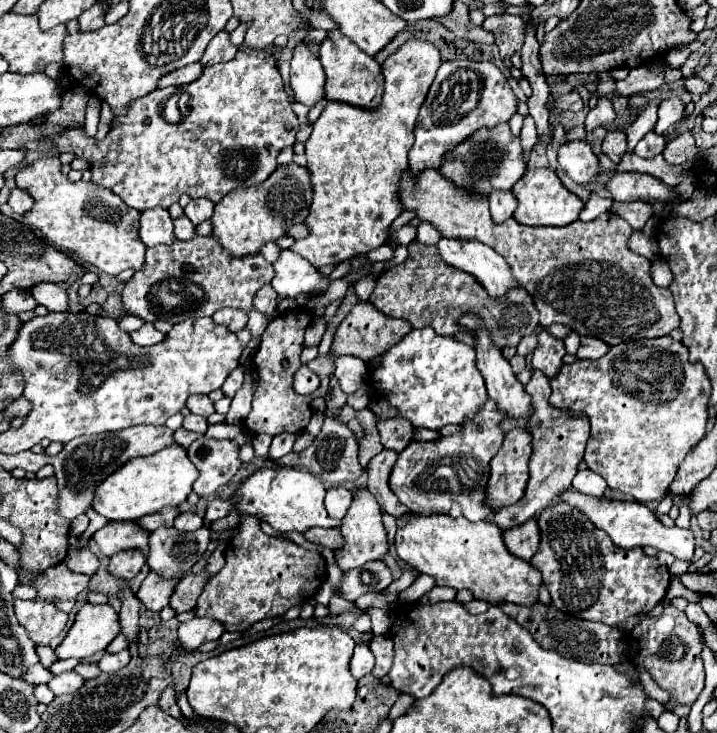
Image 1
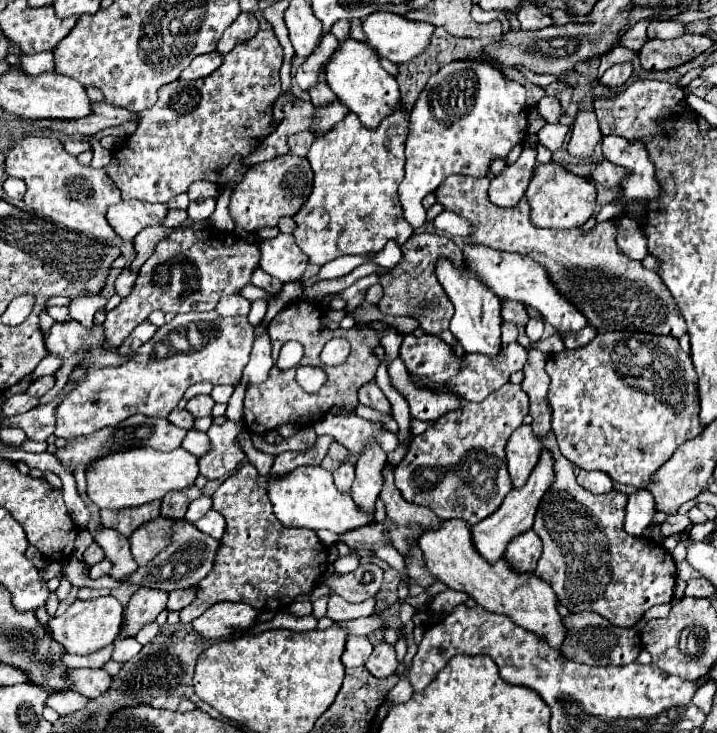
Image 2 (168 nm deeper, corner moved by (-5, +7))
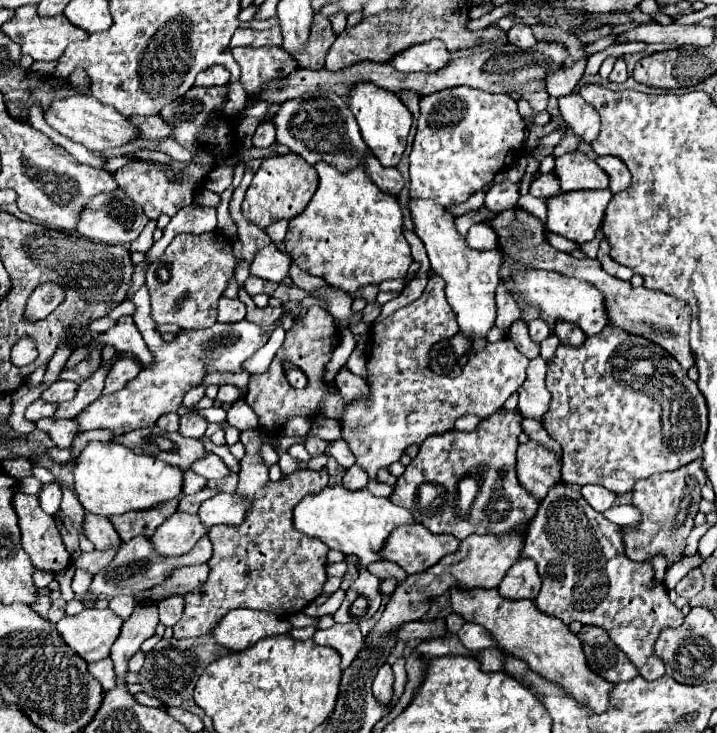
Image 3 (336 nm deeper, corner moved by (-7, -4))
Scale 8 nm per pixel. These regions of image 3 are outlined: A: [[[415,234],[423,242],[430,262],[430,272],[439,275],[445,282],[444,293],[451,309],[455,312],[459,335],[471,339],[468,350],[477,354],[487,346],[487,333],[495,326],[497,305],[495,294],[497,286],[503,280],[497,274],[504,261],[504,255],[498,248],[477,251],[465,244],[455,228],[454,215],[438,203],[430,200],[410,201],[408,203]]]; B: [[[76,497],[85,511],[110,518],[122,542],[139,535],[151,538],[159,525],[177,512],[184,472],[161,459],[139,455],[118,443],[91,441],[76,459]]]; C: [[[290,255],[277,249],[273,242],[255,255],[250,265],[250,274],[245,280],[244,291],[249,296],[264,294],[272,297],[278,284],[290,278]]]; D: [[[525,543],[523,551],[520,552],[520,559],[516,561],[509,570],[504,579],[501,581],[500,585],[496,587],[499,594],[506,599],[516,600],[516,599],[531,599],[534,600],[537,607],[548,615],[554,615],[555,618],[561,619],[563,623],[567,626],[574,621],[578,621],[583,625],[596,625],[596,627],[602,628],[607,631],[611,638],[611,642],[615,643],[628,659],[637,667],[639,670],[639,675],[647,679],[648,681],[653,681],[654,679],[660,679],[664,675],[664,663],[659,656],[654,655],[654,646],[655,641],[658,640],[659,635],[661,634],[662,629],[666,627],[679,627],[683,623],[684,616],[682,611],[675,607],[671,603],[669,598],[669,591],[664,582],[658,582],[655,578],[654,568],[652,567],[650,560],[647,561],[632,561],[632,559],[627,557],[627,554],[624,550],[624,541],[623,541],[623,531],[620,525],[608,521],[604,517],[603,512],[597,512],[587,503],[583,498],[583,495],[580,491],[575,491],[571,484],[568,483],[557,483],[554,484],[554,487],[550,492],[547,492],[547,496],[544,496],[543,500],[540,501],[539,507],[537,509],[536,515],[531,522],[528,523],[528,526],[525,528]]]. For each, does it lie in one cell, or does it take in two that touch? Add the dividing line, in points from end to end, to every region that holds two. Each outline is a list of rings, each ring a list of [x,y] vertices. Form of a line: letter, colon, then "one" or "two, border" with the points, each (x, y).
A: one
B: two, border (177, 499), (160, 502), (147, 510), (129, 510), (126, 513), (114, 514), (110, 518)
C: two, border (249, 274), (274, 281), (277, 284)
D: two, border (520, 558), (529, 558), (535, 564), (535, 570), (541, 579), (539, 590), (534, 599)

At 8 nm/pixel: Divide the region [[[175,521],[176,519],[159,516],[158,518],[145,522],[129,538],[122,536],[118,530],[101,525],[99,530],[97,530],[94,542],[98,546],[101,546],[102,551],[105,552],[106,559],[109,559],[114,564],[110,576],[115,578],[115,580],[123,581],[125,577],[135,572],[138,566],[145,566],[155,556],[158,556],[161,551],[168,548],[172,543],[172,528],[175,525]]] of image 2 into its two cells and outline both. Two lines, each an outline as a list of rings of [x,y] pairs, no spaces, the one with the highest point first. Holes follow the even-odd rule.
[[[159,516],[145,522],[130,539],[130,549],[133,560],[138,566],[145,566],[155,556],[172,543],[173,525],[176,519]]]
[[[101,525],[94,539],[105,552],[106,559],[114,564],[110,572],[112,578],[123,581],[137,570],[138,564],[133,560],[128,537],[122,536],[118,530]]]

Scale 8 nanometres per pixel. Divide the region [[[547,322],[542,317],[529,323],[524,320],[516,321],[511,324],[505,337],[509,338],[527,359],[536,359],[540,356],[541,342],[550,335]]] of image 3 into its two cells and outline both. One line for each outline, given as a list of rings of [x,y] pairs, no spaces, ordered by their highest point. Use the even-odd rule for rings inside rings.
[[[537,318],[529,321],[528,323],[528,332],[531,336],[531,340],[534,340],[534,343],[541,344],[544,339],[547,339],[550,335],[550,328],[547,325],[546,320],[544,318]]]
[[[524,320],[512,323],[505,337],[509,338],[515,344],[517,350],[525,355],[527,359],[533,360],[540,356],[540,344],[531,340],[528,332],[528,323]]]

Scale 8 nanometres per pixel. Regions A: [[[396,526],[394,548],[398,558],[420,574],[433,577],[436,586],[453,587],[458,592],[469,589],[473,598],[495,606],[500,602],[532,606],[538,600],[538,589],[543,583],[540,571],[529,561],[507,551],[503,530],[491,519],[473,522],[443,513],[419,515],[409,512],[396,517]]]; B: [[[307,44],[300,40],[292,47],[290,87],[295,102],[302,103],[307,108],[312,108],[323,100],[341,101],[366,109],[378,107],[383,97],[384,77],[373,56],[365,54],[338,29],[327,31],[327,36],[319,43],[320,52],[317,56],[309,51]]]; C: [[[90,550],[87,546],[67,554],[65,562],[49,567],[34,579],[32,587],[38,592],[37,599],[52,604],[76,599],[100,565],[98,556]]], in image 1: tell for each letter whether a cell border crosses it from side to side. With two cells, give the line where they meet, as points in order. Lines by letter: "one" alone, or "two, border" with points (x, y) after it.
A: one
B: two, border (317, 55), (325, 75), (324, 92), (326, 99)
C: two, border (65, 562), (72, 570), (90, 576)

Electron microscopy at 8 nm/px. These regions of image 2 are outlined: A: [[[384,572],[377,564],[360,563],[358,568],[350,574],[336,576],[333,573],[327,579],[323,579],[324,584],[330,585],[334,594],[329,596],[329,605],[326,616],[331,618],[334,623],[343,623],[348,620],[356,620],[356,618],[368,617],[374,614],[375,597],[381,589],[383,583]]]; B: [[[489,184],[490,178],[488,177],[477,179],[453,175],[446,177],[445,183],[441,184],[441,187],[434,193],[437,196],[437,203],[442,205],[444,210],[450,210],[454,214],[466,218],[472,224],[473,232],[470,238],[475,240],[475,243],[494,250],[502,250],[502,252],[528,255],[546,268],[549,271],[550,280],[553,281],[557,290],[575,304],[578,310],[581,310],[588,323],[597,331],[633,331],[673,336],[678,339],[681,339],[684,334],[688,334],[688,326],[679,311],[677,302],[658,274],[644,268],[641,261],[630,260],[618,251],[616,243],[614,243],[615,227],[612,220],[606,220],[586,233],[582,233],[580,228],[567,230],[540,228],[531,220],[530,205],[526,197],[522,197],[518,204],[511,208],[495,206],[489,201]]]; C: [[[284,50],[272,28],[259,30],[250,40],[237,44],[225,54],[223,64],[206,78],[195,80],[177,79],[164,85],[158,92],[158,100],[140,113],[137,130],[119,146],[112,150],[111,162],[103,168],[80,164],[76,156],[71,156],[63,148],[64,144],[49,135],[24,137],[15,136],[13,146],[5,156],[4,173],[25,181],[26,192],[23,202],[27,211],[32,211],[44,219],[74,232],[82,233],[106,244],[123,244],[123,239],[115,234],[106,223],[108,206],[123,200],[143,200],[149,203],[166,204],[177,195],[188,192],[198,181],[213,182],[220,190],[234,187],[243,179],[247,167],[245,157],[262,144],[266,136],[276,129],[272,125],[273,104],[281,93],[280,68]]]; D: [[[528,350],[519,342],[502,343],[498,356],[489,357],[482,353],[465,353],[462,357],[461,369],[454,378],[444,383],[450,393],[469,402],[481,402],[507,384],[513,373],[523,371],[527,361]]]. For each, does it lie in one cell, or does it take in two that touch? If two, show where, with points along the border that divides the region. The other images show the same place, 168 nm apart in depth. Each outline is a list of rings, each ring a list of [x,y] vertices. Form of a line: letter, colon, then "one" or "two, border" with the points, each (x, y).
A: two, border (334, 593), (352, 602), (373, 598)
B: one
C: two, border (105, 167), (104, 170), (119, 190), (121, 198)
D: one

